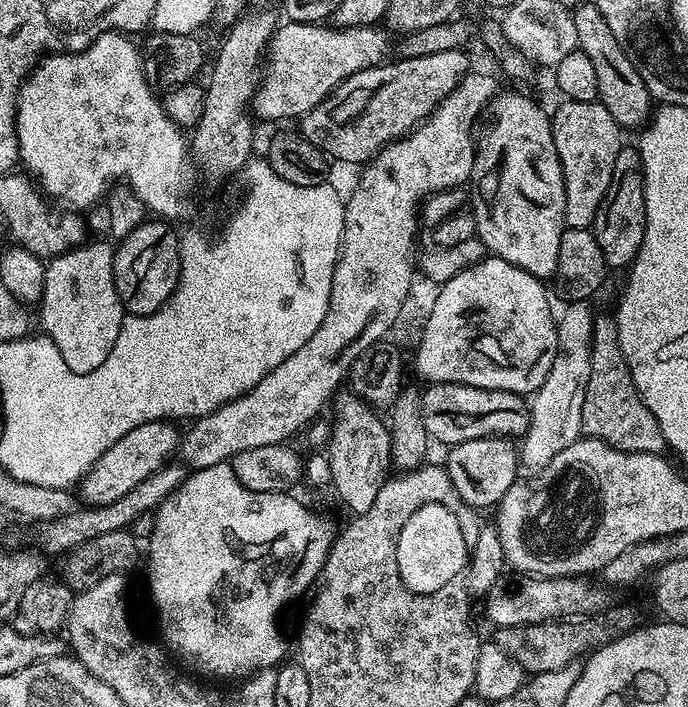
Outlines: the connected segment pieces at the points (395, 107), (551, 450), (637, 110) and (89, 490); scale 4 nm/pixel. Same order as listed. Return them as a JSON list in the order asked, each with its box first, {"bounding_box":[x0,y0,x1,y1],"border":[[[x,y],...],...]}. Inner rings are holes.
[{"bounding_box":[298,48,470,166],"border":[[[455,48],[446,50],[442,54],[430,54],[426,58],[406,58],[405,60],[396,58],[393,59],[393,64],[381,62],[375,68],[364,68],[358,74],[343,80],[327,98],[318,102],[318,106],[314,106],[314,110],[299,117],[298,132],[333,161],[336,159],[344,164],[363,166],[381,148],[394,140],[399,140],[402,136],[407,136],[416,125],[428,119],[439,108],[440,103],[458,87],[460,79],[470,71],[466,53],[467,51]]]},{"bounding_box":[522,302,596,458],"border":[[[572,302],[567,305],[564,313],[559,313],[556,322],[556,333],[558,334],[558,346],[556,357],[542,382],[540,389],[531,397],[530,415],[528,417],[528,430],[522,437],[522,452],[528,456],[544,456],[551,458],[556,456],[566,446],[570,446],[575,440],[581,439],[582,433],[582,398],[586,390],[586,382],[590,382],[590,354],[592,353],[592,331],[596,316],[592,312],[593,305],[588,302]]]},{"bounding_box":[572,2,652,129],"border":[[[584,2],[584,5],[575,8],[572,16],[575,33],[578,35],[577,47],[593,63],[593,69],[597,74],[599,103],[606,106],[610,116],[618,122],[621,129],[643,127],[652,114],[652,99],[648,87],[642,81],[642,76],[638,74],[637,68],[630,62],[629,56],[611,33],[609,23],[591,2]]]},{"bounding_box":[78,420,182,506],"border":[[[155,420],[118,438],[118,442],[105,450],[85,473],[78,485],[79,499],[88,506],[106,506],[110,502],[118,502],[122,494],[130,494],[130,490],[134,490],[134,486],[138,486],[142,478],[150,478],[150,474],[154,474],[173,459],[182,439],[181,433],[176,433],[176,428],[175,423]]]}]

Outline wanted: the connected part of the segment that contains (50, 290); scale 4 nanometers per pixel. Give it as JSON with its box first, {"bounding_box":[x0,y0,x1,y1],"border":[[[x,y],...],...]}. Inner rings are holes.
{"bounding_box":[42,242,126,373],"border":[[[104,242],[82,244],[53,257],[45,267],[42,310],[43,331],[55,342],[74,373],[89,373],[109,357],[126,319],[114,286],[114,248]]]}

